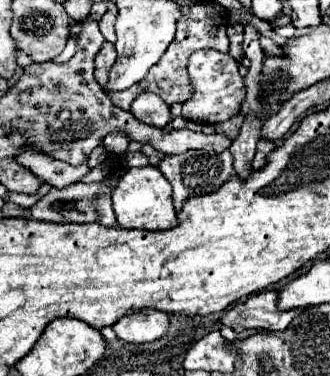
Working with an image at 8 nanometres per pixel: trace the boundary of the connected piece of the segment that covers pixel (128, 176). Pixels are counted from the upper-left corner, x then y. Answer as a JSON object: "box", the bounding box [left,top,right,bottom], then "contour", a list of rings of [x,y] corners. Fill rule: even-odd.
{"box":[112,166,178,230],"contour":[[[156,166],[128,168],[122,174],[116,188],[112,190],[112,204],[114,204],[116,222],[120,228],[168,230],[178,224],[174,204],[172,204],[172,186]]]}

